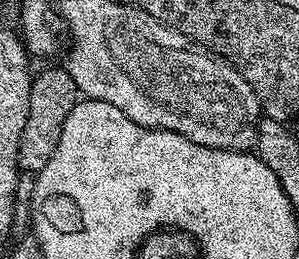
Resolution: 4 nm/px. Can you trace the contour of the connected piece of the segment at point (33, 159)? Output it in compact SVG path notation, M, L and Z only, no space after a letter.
M67 66L48 67L45 71L37 70L32 76L30 89L30 113L26 113L26 129L22 129L22 141L18 141L17 168L21 172L38 173L46 169L46 161L54 157L54 149L58 149L58 137L62 137L62 125L66 125L66 117L70 117L70 109L78 101L78 92L74 85L74 77L70 77Z

